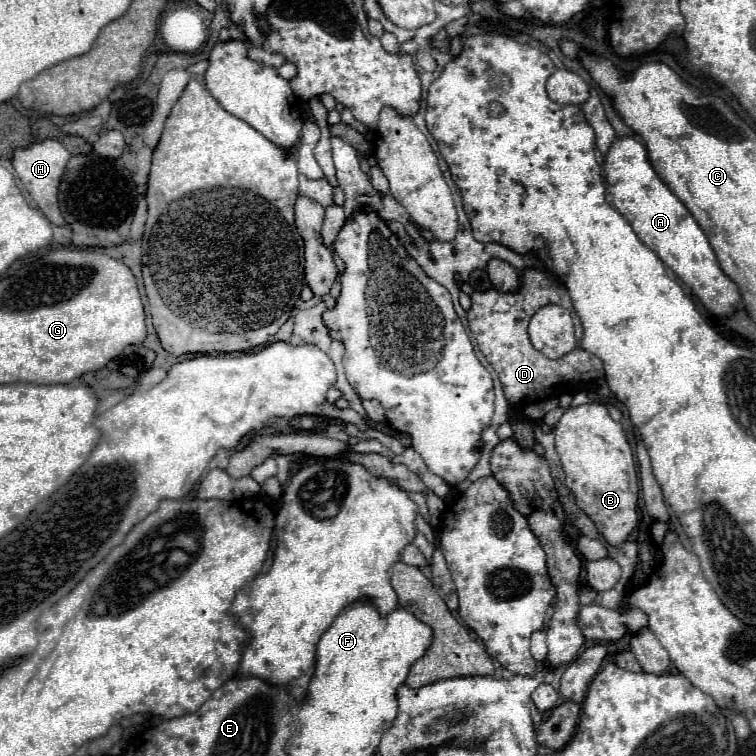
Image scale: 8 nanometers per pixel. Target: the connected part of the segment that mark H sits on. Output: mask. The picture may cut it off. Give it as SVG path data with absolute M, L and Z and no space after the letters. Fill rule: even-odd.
M43 140L39 144L29 146L29 148L19 148L19 150L15 150L15 156L13 156L13 168L19 176L19 180L23 182L25 190L31 194L31 198L35 200L39 210L55 226L65 226L67 224L61 216L57 194L59 194L59 184L61 184L61 178L65 174L69 158L71 158L71 152L59 140Z

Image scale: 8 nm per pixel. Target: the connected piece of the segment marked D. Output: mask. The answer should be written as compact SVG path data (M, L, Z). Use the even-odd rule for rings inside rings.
M525 268L519 274L519 288L515 292L501 292L501 290L489 288L485 292L471 294L471 308L467 310L471 334L475 336L479 350L483 352L487 362L499 374L503 394L507 402L513 406L531 404L547 398L549 388L555 384L569 382L569 380L589 382L603 376L603 362L591 352L573 350L559 360L549 360L531 346L527 324L531 316L545 304L559 304L567 310L573 310L567 288L551 274L545 274L543 270L537 270L537 268Z

